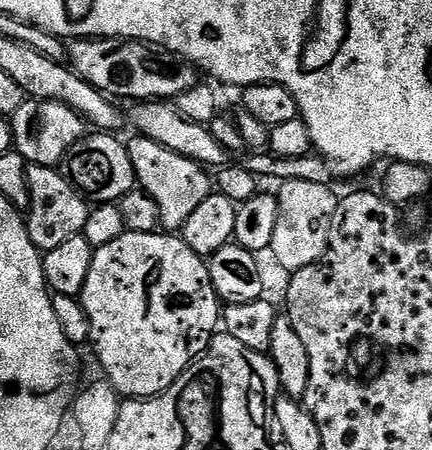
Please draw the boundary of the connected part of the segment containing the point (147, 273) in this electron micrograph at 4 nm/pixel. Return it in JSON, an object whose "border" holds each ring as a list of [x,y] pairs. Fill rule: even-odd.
{"border":[[[163,231],[153,233],[126,232],[121,235],[121,239],[113,239],[113,243],[105,243],[105,247],[95,250],[93,263],[89,267],[89,276],[85,279],[81,300],[85,307],[85,315],[89,315],[89,323],[91,324],[90,344],[95,345],[95,353],[99,356],[99,365],[103,368],[102,376],[119,392],[120,398],[146,399],[165,392],[211,346],[211,339],[216,336],[221,325],[221,302],[215,293],[207,266],[208,262],[204,258],[198,257],[184,243],[182,236],[168,235]]]}

